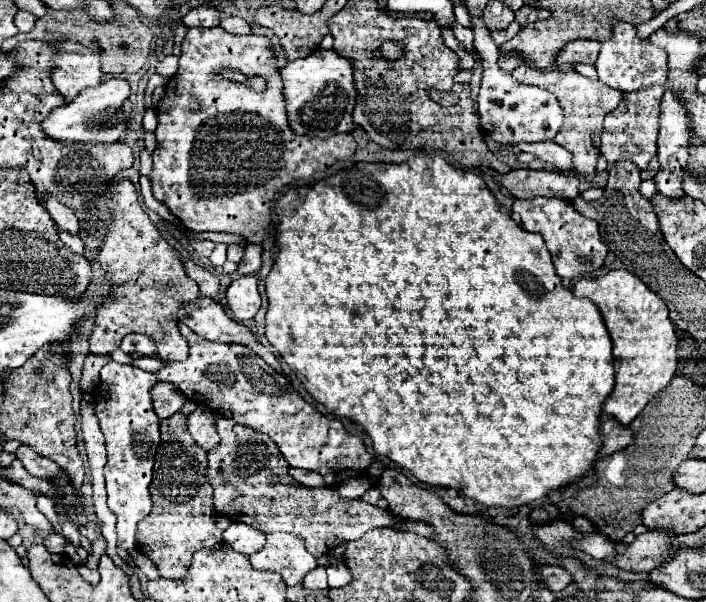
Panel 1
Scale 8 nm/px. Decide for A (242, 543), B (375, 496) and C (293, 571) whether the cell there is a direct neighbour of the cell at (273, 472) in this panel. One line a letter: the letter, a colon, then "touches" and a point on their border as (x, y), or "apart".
A: touches (251, 526)
B: touches (372, 504)
C: touches (294, 536)

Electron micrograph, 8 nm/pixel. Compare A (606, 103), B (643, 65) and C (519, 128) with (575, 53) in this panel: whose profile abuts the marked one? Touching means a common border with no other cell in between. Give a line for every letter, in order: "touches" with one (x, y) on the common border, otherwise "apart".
A: touches (564, 70)
B: touches (598, 54)
C: apart

